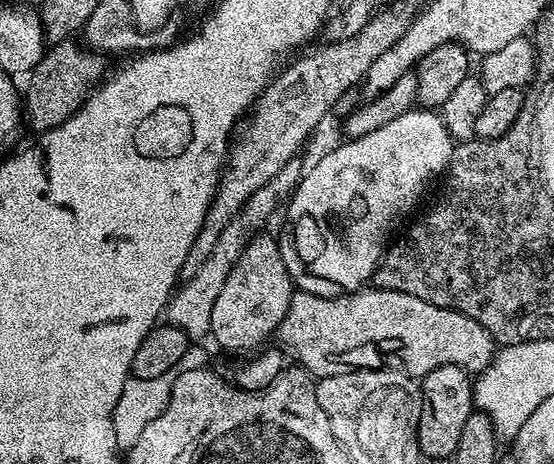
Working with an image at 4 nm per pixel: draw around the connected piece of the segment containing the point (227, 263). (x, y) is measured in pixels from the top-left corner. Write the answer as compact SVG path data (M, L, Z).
M295 158L283 166L279 170L278 174L274 175L270 181L266 181L266 185L263 185L257 192L255 192L236 216L229 221L229 224L222 229L221 236L218 237L216 246L210 257L203 262L202 269L198 270L191 279L183 281L177 286L173 296L168 301L166 308L166 319L169 324L176 326L180 330L184 330L188 335L189 340L200 341L200 339L207 336L210 332L210 312L214 310L214 301L218 301L218 293L222 293L222 285L226 285L226 277L230 277L230 269L238 261L238 257L242 257L242 253L246 249L246 245L251 241L253 235L257 234L268 223L268 218L275 213L276 210L281 210L282 204L291 199L293 191L296 190L296 186L300 183L301 177L304 175L306 167L305 164L300 164L301 160Z

